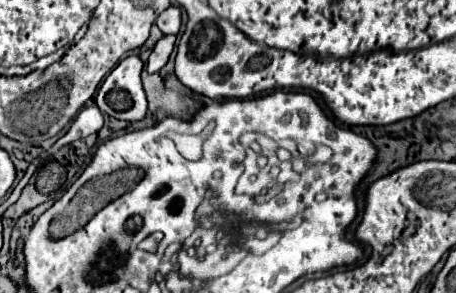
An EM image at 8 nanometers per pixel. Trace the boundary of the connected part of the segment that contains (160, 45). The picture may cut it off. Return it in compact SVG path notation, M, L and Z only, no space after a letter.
M163 35L163 37L155 43L155 47L153 47L151 55L149 55L147 71L149 71L149 73L157 73L161 67L165 67L169 55L173 53L173 47L175 47L175 35Z

